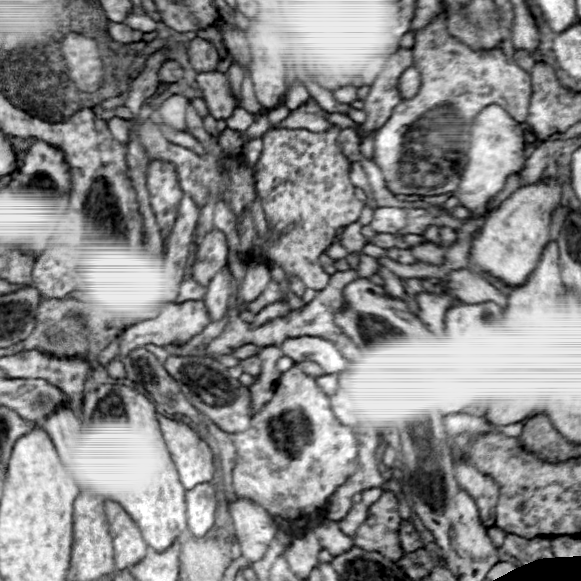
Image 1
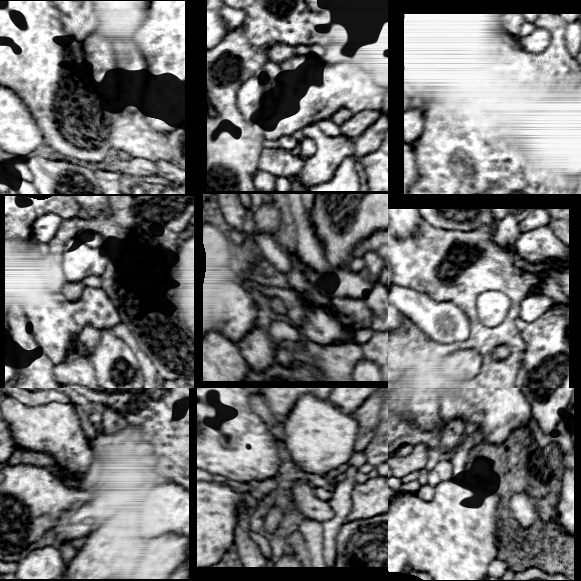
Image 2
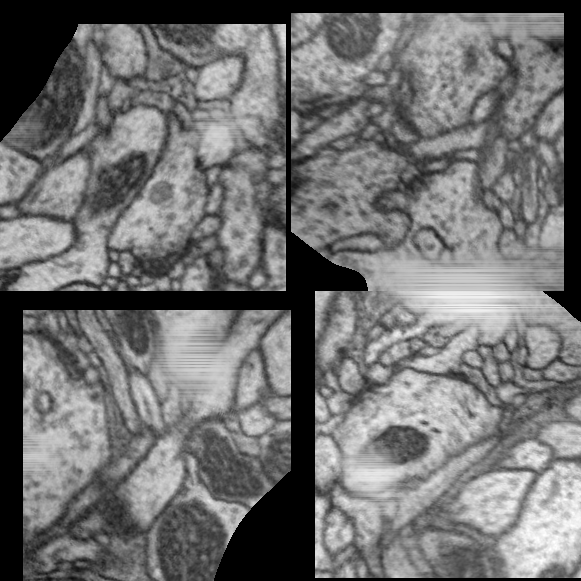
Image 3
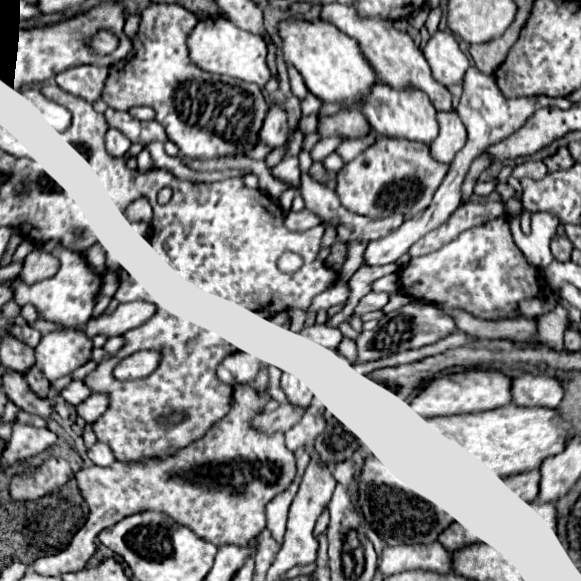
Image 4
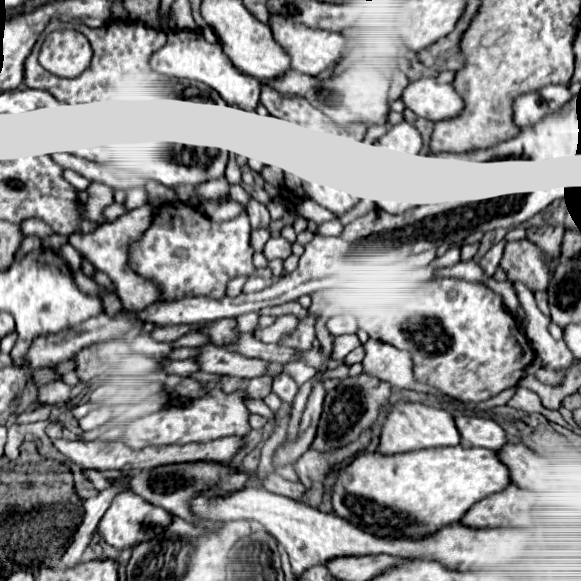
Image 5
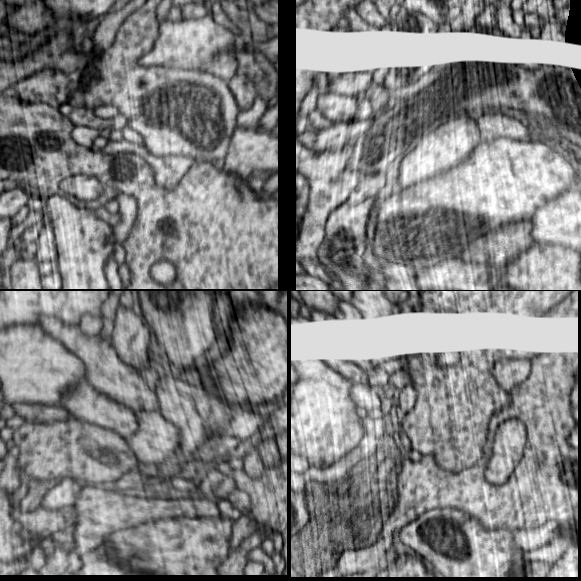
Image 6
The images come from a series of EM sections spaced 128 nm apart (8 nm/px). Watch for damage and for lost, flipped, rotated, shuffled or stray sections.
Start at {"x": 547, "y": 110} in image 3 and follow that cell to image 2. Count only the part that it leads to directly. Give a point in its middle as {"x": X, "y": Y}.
{"x": 575, "y": 34}

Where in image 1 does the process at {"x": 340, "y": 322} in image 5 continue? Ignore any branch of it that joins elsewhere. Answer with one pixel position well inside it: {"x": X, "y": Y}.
{"x": 304, "y": 348}

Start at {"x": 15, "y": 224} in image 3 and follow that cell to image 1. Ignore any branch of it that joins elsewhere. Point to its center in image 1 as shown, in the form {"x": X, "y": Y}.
{"x": 509, "y": 249}

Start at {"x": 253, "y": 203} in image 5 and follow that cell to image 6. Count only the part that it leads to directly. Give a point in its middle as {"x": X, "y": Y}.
{"x": 241, "y": 85}

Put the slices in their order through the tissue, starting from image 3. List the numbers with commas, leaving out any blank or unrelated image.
3, 5, 1, 4, 6, 2

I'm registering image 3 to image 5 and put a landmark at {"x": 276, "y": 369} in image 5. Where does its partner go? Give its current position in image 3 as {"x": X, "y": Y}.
{"x": 54, "y": 341}

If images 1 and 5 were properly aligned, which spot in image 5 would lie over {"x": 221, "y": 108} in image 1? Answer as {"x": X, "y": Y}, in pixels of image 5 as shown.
{"x": 101, "y": 372}

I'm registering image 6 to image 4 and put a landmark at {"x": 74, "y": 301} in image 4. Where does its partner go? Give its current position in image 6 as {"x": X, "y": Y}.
{"x": 85, "y": 249}

